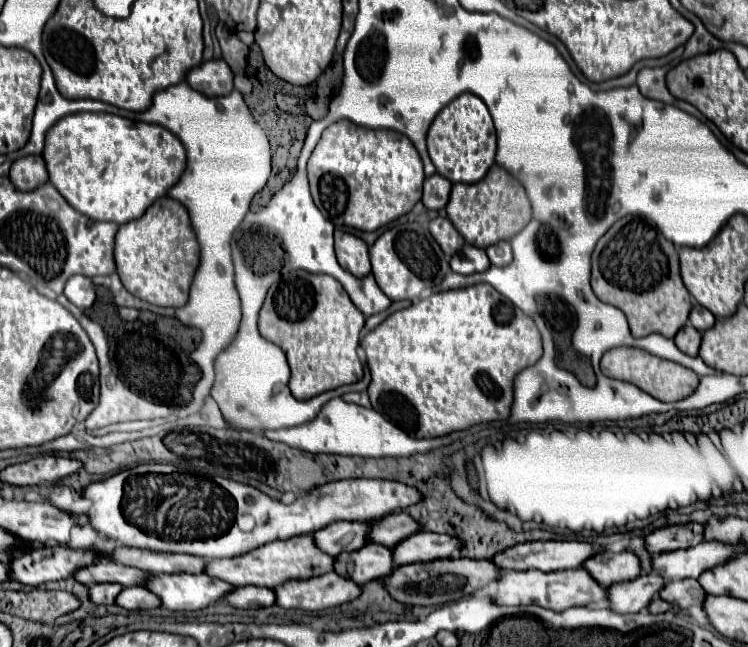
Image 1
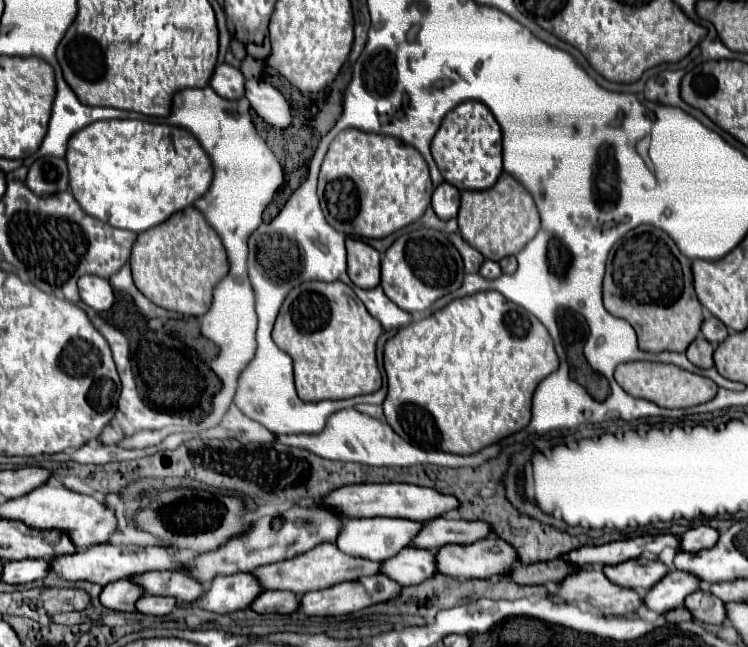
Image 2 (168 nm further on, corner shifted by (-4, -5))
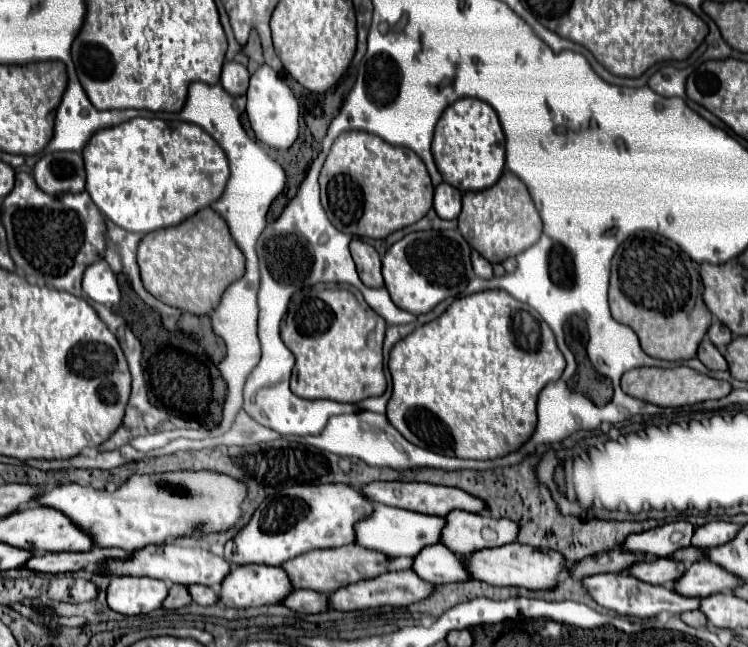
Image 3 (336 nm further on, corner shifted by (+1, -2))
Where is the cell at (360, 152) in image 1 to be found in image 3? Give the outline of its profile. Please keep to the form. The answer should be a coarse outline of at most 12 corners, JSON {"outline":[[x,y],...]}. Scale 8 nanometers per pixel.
{"outline":[[365,131],[335,139],[321,203],[385,239],[433,207],[425,163]]}

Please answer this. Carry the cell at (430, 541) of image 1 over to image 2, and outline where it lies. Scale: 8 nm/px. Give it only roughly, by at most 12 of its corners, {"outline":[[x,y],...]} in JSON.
{"outline":[[500,538],[436,550],[440,574],[470,580],[508,574],[514,548]]}

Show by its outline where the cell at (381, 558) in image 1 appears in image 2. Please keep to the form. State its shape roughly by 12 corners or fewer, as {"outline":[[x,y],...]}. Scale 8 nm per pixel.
{"outline":[[402,548],[380,564],[400,586],[436,574],[434,554]]}

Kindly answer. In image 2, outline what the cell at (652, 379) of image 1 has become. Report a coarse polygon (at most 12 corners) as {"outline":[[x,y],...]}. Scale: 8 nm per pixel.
{"outline":[[624,362],[616,382],[662,408],[716,396],[704,376],[660,362]]}

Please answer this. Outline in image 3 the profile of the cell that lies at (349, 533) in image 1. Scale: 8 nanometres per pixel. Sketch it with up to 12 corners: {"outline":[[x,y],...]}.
{"outline":[[375,503],[357,543],[413,557],[441,541],[437,515]]}

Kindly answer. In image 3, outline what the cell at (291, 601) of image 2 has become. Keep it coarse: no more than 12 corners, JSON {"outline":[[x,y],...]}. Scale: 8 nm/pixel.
{"outline":[[295,589],[283,605],[297,613],[329,611],[329,597]]}

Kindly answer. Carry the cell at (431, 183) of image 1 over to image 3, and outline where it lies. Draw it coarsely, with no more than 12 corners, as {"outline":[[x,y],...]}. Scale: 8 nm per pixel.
{"outline":[[449,183],[435,189],[435,211],[441,219],[457,219],[461,191]]}

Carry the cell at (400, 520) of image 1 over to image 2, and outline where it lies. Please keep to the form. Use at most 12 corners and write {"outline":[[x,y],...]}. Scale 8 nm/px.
{"outline":[[424,522],[414,548],[470,544],[490,534],[486,522]]}

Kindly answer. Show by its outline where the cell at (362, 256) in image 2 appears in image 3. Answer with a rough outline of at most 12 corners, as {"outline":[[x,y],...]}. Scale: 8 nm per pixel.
{"outline":[[359,239],[351,243],[361,281],[383,287],[381,257]]}

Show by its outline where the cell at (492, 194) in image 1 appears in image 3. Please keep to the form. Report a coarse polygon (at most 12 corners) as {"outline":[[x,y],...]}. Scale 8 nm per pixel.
{"outline":[[505,171],[463,195],[459,231],[487,261],[535,245],[543,223]]}

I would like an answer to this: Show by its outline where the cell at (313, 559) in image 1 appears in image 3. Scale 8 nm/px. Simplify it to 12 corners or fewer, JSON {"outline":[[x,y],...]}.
{"outline":[[361,545],[299,555],[283,569],[295,589],[331,593],[411,569]]}

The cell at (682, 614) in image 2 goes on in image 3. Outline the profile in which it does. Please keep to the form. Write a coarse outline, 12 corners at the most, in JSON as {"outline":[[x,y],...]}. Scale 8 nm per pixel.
{"outline":[[687,611],[681,619],[691,627],[707,627],[701,611]]}

